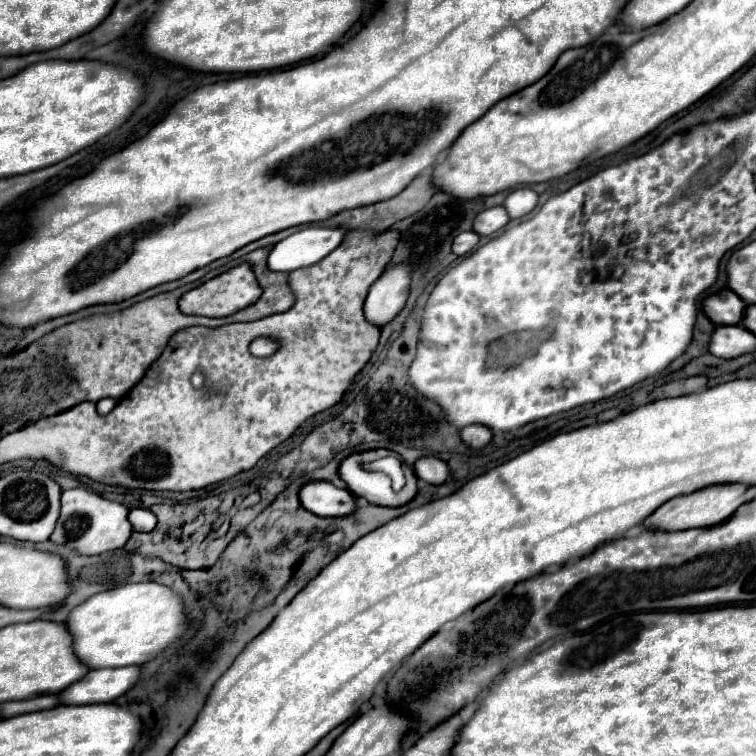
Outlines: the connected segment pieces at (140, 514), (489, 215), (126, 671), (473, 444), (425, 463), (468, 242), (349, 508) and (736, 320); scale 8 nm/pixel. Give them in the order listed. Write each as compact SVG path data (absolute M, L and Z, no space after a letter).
M134 508L134 510L130 510L128 520L132 522L132 528L136 532L150 532L156 526L156 516L148 508Z
M494 206L494 208L486 208L482 210L476 220L474 220L474 230L482 236L490 236L498 230L502 230L508 224L508 212L504 210L504 206Z
M140 666L102 668L90 670L84 680L78 680L64 692L60 692L62 704L98 704L114 702L128 690L132 690L142 676Z
M466 426L466 428L460 430L460 438L468 448L480 450L490 442L492 432L488 428L484 428L484 426Z
M424 456L414 464L414 472L418 468L418 478L428 484L444 484L450 478L448 464L434 456Z
M472 230L470 232L460 232L460 236L456 236L456 240L452 242L452 252L456 256L466 256L476 248L478 240L480 240L480 236Z
M318 480L318 482L308 482L300 490L300 502L308 512L324 518L336 518L336 516L350 516L356 512L356 498L344 490L336 488L330 482Z
M722 290L720 294L714 294L704 300L706 316L718 326L740 324L744 318L744 308L746 304L732 290Z

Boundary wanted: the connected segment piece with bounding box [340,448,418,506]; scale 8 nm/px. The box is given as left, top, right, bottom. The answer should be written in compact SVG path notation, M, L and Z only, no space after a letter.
M368 450L362 454L348 456L340 466L340 478L346 482L348 490L354 496L362 496L378 506L404 506L418 494L418 478L410 466L404 464L406 484L400 492L394 492L390 486L390 478L382 472L368 472L362 468L364 462L372 462L384 456L394 456L392 450Z

